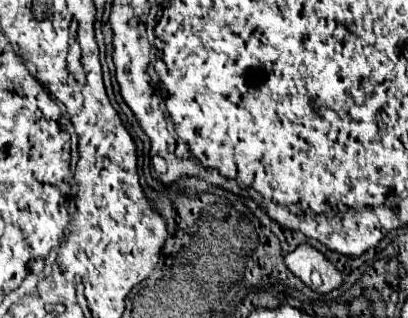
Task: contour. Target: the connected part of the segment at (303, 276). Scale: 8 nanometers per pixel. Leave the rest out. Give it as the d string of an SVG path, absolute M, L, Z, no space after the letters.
M310 244L298 246L286 256L286 264L308 288L316 292L332 292L342 284L340 270Z

